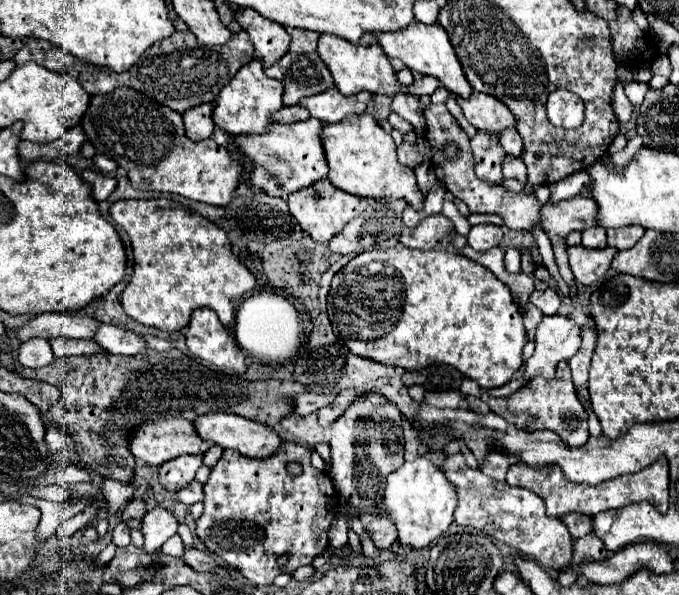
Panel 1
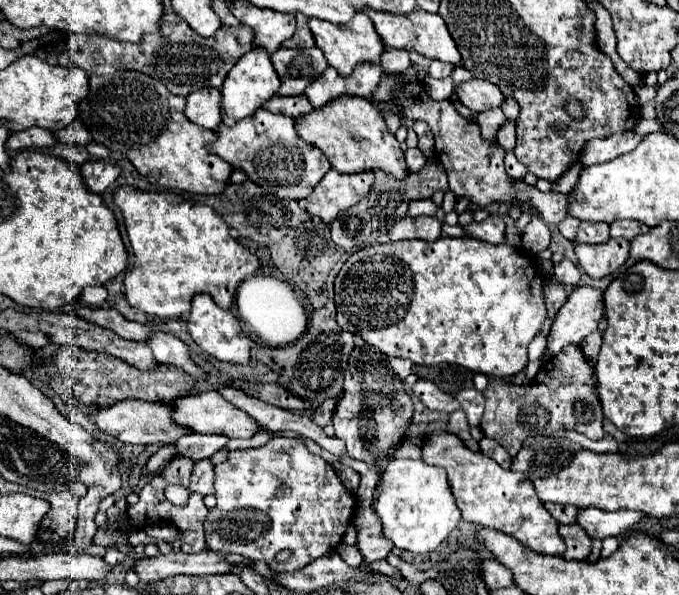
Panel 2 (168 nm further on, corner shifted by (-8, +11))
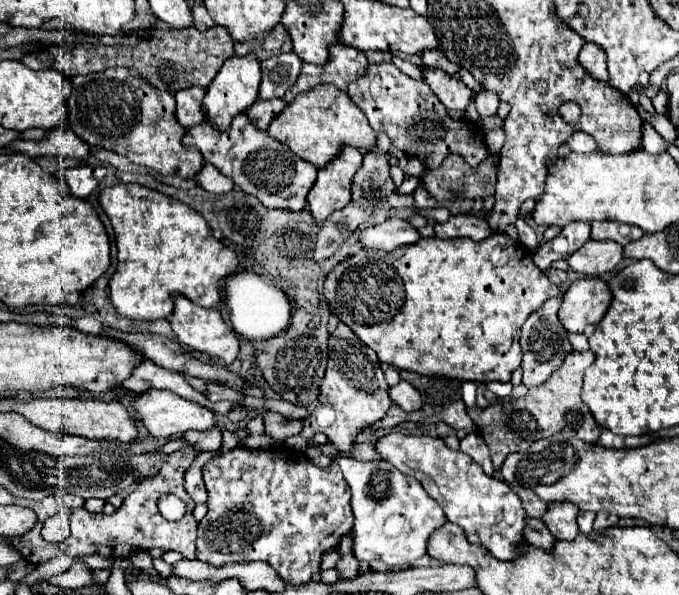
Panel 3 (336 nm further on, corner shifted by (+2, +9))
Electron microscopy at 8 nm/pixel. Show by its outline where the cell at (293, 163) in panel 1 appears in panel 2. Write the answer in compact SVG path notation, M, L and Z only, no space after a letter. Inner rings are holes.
M258 109L252 117L246 117L244 121L238 121L232 127L220 125L218 129L218 141L210 147L210 153L216 153L226 163L230 163L236 169L244 169L244 173L264 189L276 193L280 199L306 199L316 183L330 171L330 161L324 157L320 149L314 145L308 145L298 133L296 133L296 119L288 115L276 115L266 109Z

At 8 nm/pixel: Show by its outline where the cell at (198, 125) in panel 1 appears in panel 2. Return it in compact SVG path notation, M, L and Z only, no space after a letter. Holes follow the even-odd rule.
M200 89L186 97L186 117L204 127L204 129L216 129L220 125L220 89Z

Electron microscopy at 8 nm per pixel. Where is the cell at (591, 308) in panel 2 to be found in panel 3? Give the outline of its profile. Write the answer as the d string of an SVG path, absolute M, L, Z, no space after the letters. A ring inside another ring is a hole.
M578 279L564 293L558 317L570 333L582 333L586 325L596 325L604 317L610 301L612 293L606 281Z

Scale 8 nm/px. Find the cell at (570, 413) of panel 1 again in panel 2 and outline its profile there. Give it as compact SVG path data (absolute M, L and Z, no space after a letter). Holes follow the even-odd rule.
M566 345L556 357L540 367L538 375L528 385L516 385L496 377L490 379L484 391L486 411L480 429L486 437L498 441L512 457L520 451L524 439L538 435L548 437L558 429L572 429L598 441L604 437L602 409L592 391L592 383L592 365L582 355L582 349L578 345Z

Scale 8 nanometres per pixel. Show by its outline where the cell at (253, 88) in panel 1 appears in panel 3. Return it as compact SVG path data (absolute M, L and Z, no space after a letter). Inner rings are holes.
M254 55L230 57L222 65L218 75L214 77L214 83L210 83L210 87L206 89L206 95L204 95L206 119L214 127L226 131L230 127L234 115L246 111L258 99L258 87L260 87L260 63L258 63L258 59L254 59Z

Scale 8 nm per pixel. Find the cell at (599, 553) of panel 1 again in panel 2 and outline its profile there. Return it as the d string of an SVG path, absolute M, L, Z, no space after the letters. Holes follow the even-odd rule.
M560 525L560 535L566 541L564 559L584 561L592 553L592 537L588 537L580 525Z

